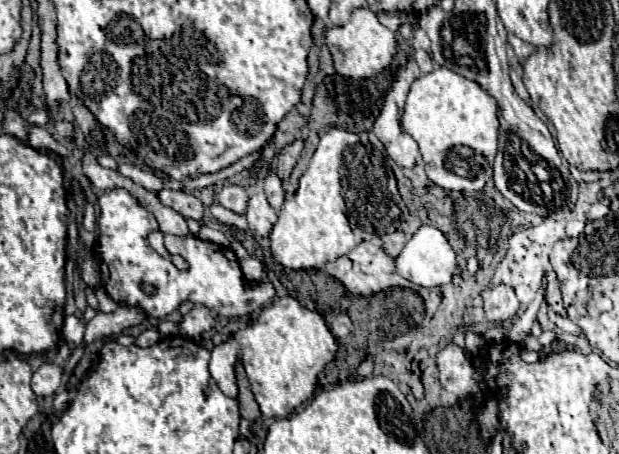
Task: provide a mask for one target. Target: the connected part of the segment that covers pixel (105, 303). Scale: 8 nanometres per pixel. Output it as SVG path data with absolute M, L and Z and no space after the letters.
M96 288L96 298L98 298L98 304L100 304L100 310L102 312L114 312L114 308L118 306L108 294L104 288Z

